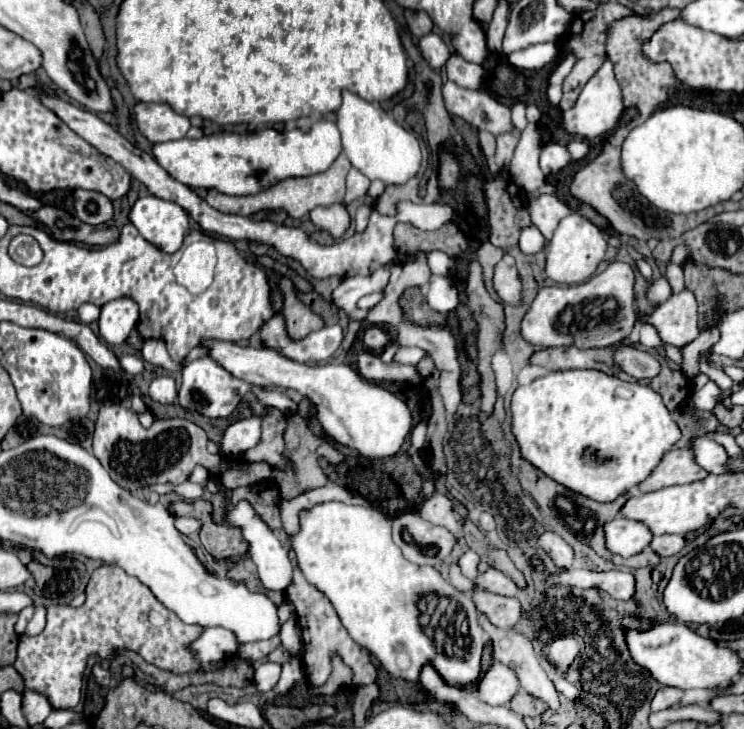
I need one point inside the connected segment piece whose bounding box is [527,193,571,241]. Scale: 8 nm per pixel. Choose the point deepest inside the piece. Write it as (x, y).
(546, 211)

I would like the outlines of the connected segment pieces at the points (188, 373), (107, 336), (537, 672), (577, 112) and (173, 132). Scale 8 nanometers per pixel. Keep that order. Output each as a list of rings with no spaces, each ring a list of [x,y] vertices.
[[[199,357],[199,359],[191,361],[187,367],[181,367],[181,373],[183,373],[183,383],[181,383],[181,389],[177,395],[177,405],[181,405],[187,411],[197,411],[199,415],[211,417],[211,419],[229,417],[235,411],[235,407],[239,405],[241,397],[251,389],[249,383],[227,373],[211,357]]]
[[[121,297],[103,305],[99,317],[99,333],[109,345],[121,345],[137,321],[139,307],[135,301],[131,301],[131,297]]]
[[[497,629],[491,635],[493,641],[493,659],[515,669],[517,677],[521,681],[521,687],[547,703],[549,709],[559,709],[559,693],[555,691],[555,685],[547,677],[545,669],[539,665],[539,657],[531,647],[531,641],[525,639],[517,631],[505,631]]]
[[[605,61],[603,67],[583,87],[583,91],[581,91],[575,107],[571,107],[569,111],[563,111],[563,127],[569,133],[593,139],[593,137],[601,137],[601,135],[613,131],[621,113],[623,113],[621,87],[619,87],[619,83],[617,83],[617,79],[613,75],[613,63]]]
[[[135,103],[133,113],[139,131],[151,143],[183,139],[191,127],[189,117],[179,115],[169,105],[161,103]]]

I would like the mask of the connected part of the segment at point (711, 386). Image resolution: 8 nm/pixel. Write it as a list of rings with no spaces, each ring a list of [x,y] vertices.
[[[709,381],[703,389],[695,391],[695,395],[693,395],[693,403],[695,403],[695,407],[697,407],[697,409],[713,411],[713,407],[715,407],[715,403],[717,403],[717,395],[719,395],[719,393],[721,393],[721,389],[719,389],[713,381]]]

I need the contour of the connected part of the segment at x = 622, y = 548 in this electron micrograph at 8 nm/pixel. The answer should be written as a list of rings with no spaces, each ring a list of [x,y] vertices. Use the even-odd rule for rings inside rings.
[[[615,517],[605,525],[607,549],[621,557],[633,557],[635,553],[641,553],[645,547],[649,547],[651,539],[653,533],[639,521]]]

